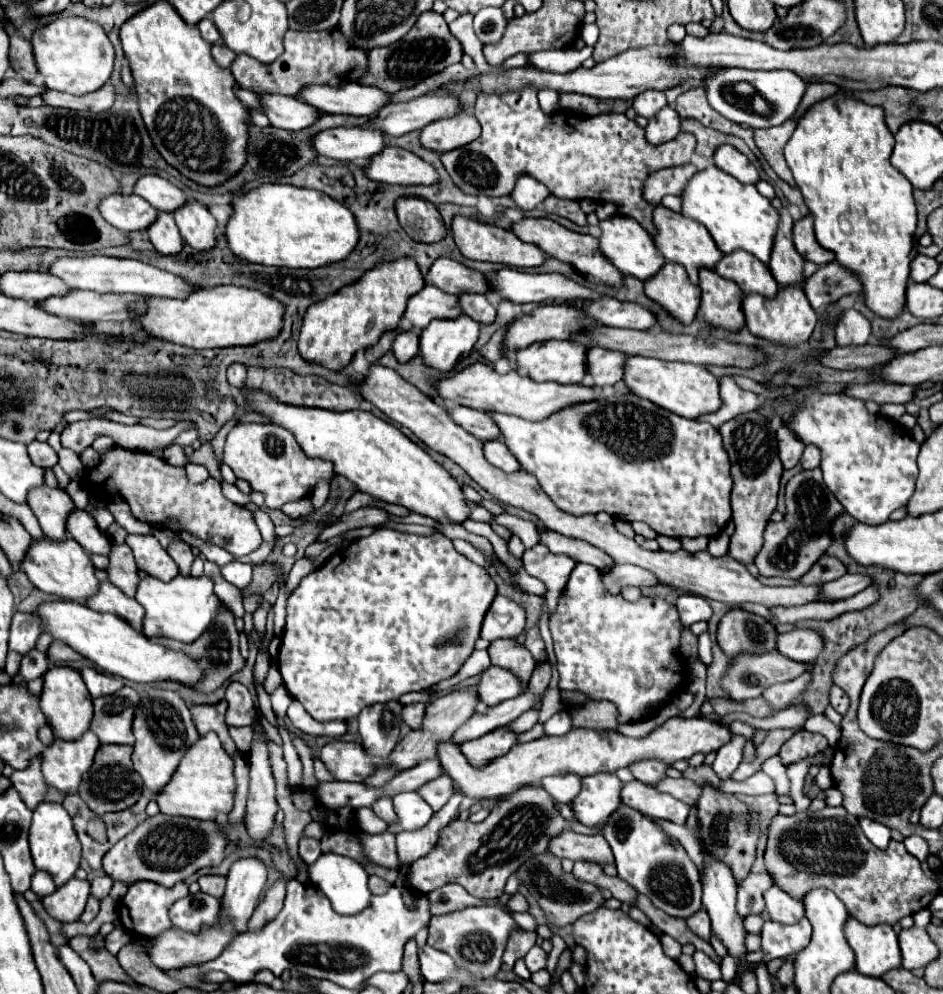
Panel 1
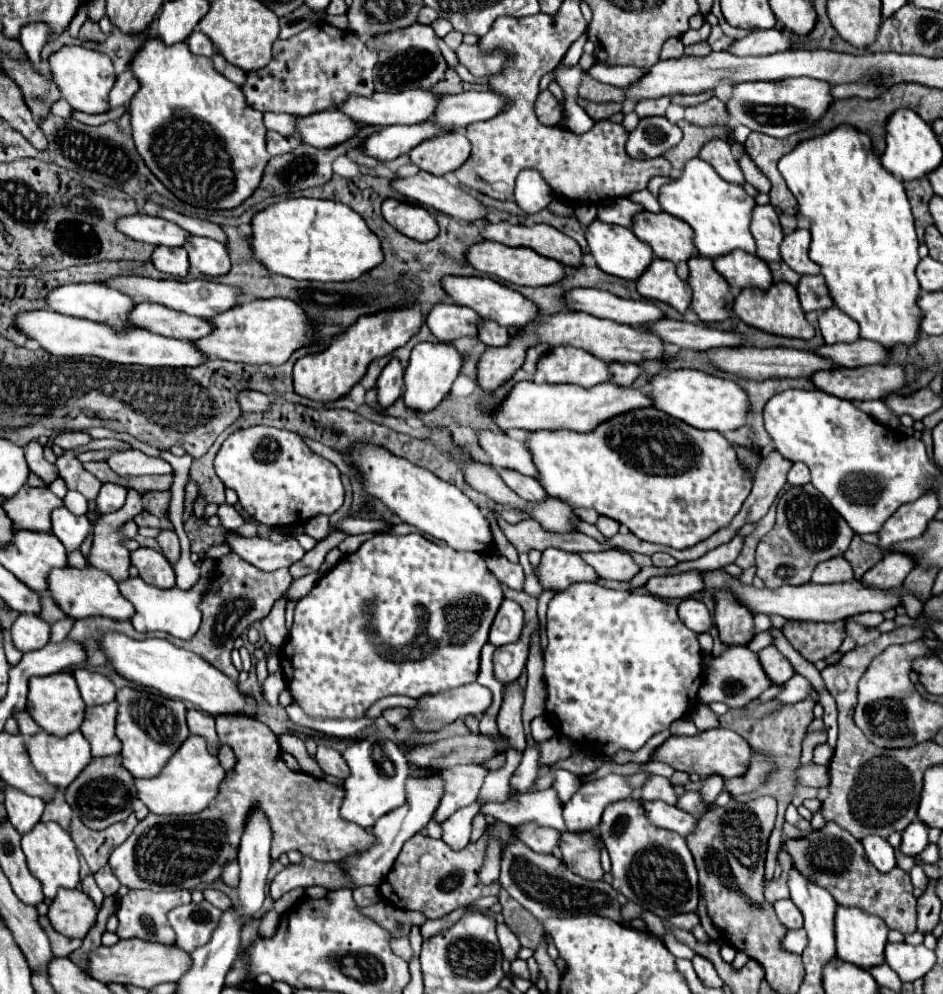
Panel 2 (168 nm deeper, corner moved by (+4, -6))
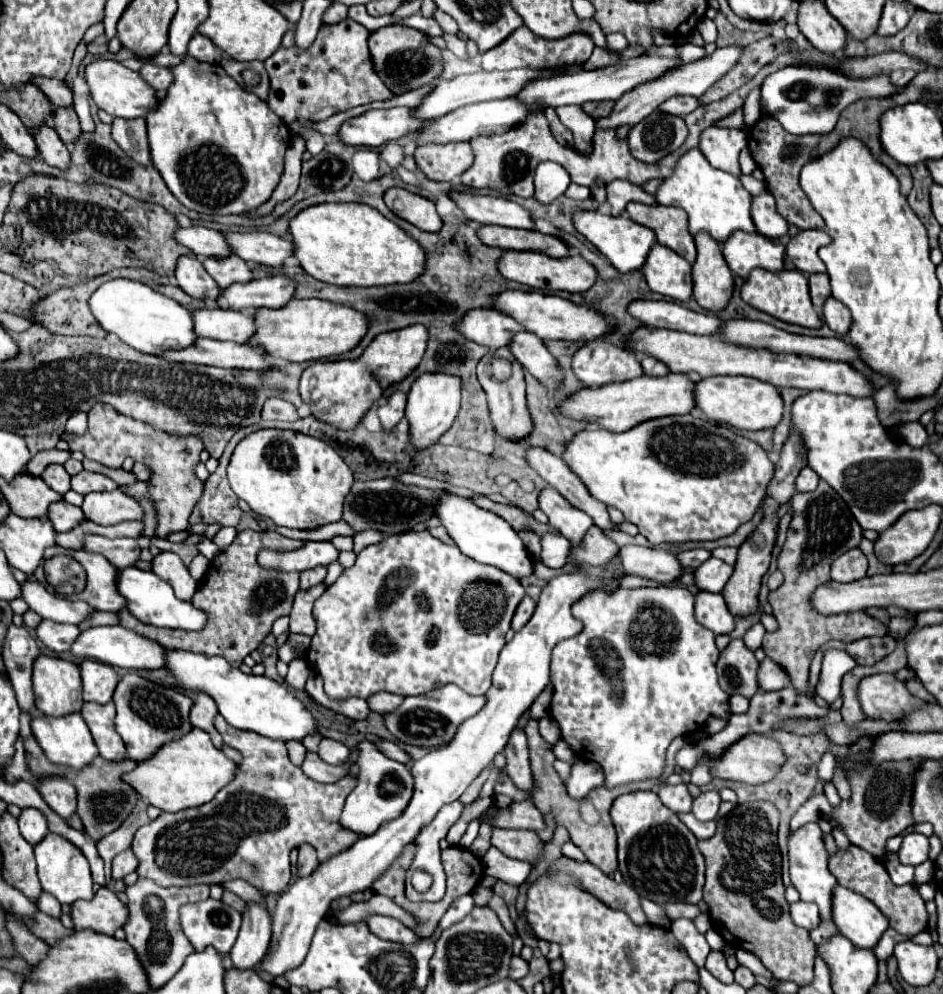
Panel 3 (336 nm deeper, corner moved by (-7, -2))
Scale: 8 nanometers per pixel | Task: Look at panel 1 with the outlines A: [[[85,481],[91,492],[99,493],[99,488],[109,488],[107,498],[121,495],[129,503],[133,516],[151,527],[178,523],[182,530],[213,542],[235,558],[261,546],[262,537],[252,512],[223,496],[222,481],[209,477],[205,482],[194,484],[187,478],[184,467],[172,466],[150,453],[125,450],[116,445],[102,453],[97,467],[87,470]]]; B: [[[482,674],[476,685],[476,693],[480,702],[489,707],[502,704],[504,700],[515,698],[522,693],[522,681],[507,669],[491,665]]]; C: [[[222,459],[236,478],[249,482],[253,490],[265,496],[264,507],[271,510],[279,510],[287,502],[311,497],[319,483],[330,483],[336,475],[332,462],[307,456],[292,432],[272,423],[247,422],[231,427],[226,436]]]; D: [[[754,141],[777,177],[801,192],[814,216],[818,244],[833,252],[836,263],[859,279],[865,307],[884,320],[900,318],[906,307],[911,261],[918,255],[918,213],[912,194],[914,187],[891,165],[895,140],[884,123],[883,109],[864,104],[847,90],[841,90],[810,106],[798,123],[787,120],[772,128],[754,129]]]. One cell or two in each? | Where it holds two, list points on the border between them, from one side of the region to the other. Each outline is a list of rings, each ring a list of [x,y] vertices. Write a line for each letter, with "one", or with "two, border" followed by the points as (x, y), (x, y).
A: one
B: one
C: one
D: two, border (798, 123), (783, 147), (785, 163), (798, 188)

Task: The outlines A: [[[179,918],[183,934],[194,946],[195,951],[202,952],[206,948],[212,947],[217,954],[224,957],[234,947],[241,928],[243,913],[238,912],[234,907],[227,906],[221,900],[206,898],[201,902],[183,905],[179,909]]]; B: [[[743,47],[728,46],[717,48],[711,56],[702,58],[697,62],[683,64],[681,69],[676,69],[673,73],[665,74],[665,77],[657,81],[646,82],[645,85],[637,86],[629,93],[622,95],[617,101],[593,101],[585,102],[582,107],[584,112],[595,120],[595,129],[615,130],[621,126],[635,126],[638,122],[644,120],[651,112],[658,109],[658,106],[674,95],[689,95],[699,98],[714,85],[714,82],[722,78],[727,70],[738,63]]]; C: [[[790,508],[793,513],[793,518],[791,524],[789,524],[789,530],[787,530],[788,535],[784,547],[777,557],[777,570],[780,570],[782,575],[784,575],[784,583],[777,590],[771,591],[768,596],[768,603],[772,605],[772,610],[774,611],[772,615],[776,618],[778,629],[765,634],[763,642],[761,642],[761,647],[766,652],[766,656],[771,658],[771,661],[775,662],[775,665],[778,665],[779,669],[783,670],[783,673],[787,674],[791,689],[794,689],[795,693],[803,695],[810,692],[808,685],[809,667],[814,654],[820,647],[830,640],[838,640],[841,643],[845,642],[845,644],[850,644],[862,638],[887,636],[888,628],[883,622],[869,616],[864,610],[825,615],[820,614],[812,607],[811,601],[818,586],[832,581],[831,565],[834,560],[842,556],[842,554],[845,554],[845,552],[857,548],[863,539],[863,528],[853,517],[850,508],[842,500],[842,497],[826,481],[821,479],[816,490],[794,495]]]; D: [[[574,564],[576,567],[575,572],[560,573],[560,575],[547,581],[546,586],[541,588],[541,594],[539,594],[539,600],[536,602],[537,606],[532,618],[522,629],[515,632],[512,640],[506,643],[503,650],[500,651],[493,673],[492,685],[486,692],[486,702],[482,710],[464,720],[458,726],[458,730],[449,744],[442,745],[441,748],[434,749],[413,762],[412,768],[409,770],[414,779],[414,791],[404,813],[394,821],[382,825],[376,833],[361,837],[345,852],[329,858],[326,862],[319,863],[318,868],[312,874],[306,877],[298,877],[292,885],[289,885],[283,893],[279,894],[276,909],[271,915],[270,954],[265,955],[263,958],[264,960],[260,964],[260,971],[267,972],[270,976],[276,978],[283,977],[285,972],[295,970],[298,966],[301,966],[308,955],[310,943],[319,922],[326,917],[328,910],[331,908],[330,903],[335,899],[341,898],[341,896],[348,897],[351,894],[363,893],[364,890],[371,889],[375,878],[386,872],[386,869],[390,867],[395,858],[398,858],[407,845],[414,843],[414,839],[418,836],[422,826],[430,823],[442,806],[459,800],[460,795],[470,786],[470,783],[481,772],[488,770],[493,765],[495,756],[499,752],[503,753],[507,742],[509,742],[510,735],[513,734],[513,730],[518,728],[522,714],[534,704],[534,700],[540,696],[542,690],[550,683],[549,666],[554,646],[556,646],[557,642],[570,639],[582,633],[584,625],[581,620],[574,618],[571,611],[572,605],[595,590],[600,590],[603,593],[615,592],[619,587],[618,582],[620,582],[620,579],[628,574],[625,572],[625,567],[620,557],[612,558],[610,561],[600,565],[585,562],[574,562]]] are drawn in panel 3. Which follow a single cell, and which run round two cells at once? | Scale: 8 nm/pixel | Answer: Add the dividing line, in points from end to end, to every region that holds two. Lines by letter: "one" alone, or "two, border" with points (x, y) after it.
A: one
B: two, border (615, 101), (607, 115), (595, 120)
C: one
D: one

